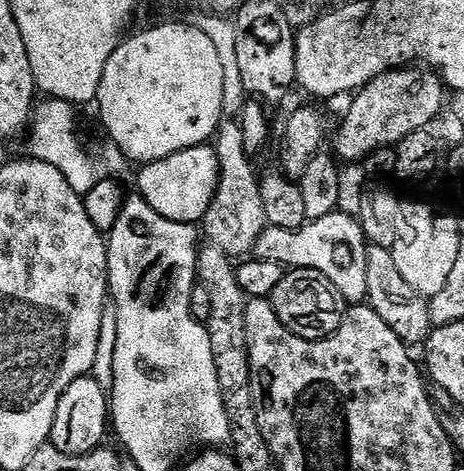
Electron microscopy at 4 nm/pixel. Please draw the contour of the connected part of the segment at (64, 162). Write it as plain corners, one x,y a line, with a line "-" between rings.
47,97
42,101
44,103
40,102
34,108
31,117
30,158
39,159
45,165
53,165
53,169
61,172
61,177
65,177
65,181
69,181
69,185
76,193
87,196
105,178
105,172
99,168
98,161
87,152
87,147
83,144
82,137
79,136
79,123
75,120
76,108
60,99

